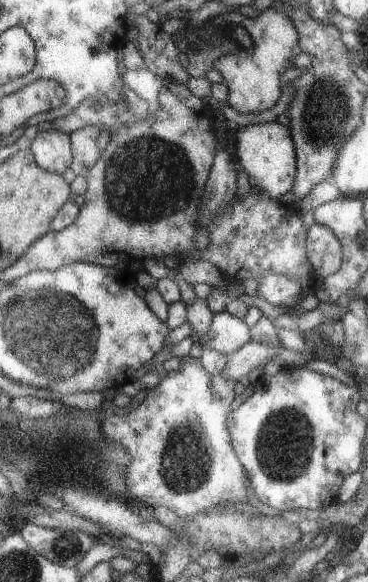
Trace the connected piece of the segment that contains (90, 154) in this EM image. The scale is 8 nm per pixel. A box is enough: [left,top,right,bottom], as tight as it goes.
[70,125,101,177]

